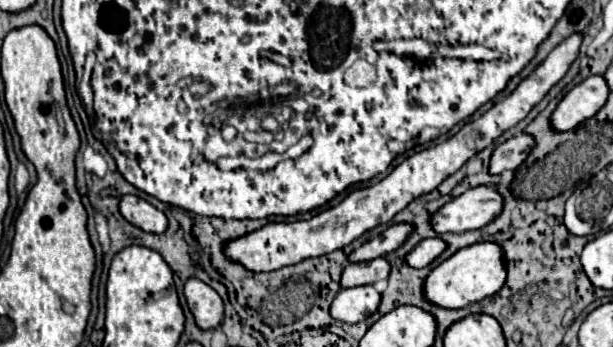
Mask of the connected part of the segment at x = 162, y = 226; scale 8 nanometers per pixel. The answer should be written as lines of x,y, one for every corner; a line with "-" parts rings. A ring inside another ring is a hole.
124,196
120,200
120,212
130,224
142,228
144,232
162,234
168,228
168,218
164,216
164,212
138,196

